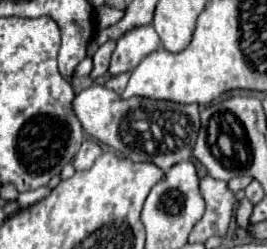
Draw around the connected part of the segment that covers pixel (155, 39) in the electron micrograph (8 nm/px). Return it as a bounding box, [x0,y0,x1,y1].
[109,26,161,74]

